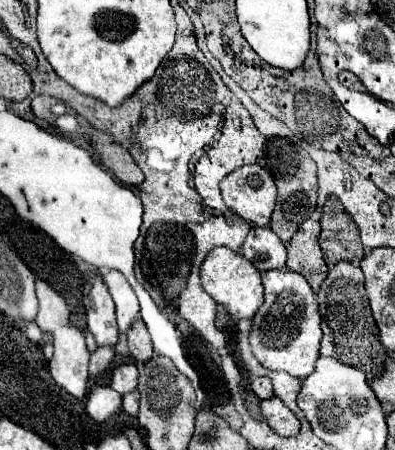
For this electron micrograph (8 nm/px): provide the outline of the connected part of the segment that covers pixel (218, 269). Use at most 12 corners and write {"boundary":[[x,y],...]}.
{"boundary":[[229,248],[201,264],[203,290],[235,320],[263,304],[259,270]]}

